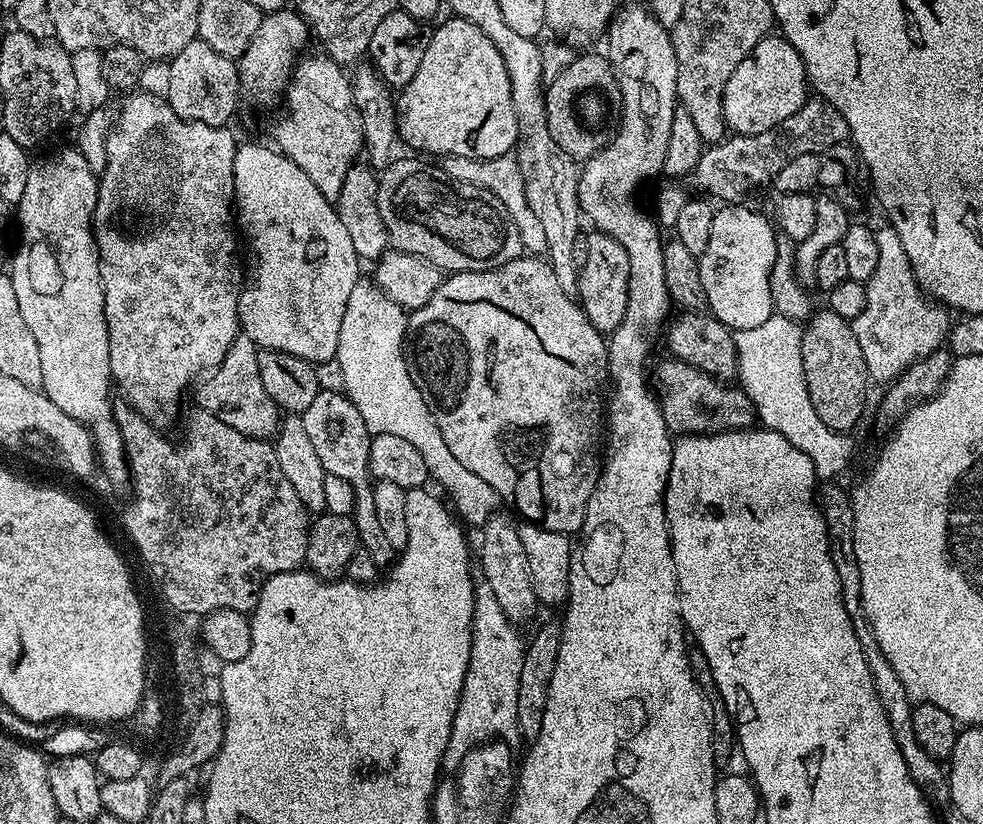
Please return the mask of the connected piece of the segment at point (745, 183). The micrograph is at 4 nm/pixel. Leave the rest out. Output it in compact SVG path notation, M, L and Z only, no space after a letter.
M810 98L786 122L778 122L770 130L762 130L762 134L753 136L729 135L714 144L705 147L698 158L698 166L691 173L691 179L701 188L701 193L720 202L736 202L739 196L760 188L763 184L771 185L775 181L778 170L790 162L790 158L798 158L798 154L819 154L830 146L838 146L849 139L846 118L830 106L830 102L819 98Z

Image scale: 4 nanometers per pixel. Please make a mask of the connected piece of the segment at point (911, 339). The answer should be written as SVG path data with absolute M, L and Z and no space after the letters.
M891 226L877 227L878 270L866 285L866 310L850 321L858 346L862 346L862 358L866 358L868 375L873 381L891 382L903 374L915 360L928 356L941 347L950 331L949 309L929 298L920 285L902 250L902 238Z

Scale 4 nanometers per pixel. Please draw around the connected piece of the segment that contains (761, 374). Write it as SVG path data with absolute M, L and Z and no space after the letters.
M773 313L761 326L735 331L737 379L750 397L753 411L763 427L780 433L792 446L804 454L824 452L826 424L814 411L806 387L805 367L802 364L801 334L803 329L795 321L780 313Z

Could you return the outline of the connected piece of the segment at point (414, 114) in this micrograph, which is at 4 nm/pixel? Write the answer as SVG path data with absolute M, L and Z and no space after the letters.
M448 18L445 24L437 23L435 25L436 33L428 36L428 45L426 46L426 54L422 54L422 63L418 65L418 74L414 74L414 78L410 78L410 82L399 93L398 111L396 113L396 130L401 141L404 140L413 148L413 153L428 154L424 152L433 152L437 158L445 156L461 156L462 158L498 158L499 156L507 156L515 149L518 140L518 118L514 114L514 98L510 94L510 76L506 74L506 66L502 62L502 54L498 54L498 46L494 46L494 42L490 42L490 38L486 38L486 34L482 34L482 30L478 30L478 26L474 26L470 22L459 18Z

